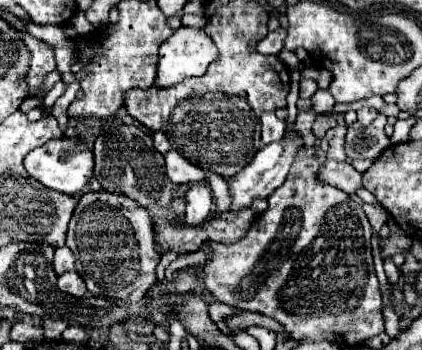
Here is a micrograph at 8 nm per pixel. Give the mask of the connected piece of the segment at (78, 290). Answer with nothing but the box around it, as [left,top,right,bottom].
[58,270,86,298]

